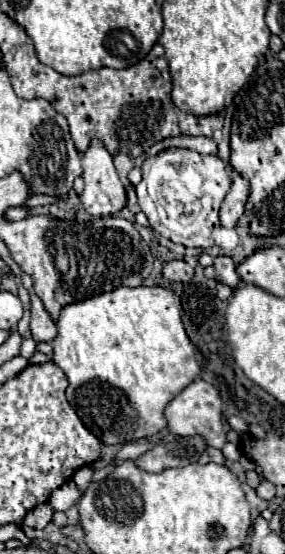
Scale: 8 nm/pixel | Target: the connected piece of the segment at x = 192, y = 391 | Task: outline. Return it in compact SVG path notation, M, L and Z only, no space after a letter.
M201 378L193 380L177 398L173 398L165 410L169 420L169 432L179 436L201 436L209 446L223 448L227 442L225 426L223 426L223 402L217 388Z

